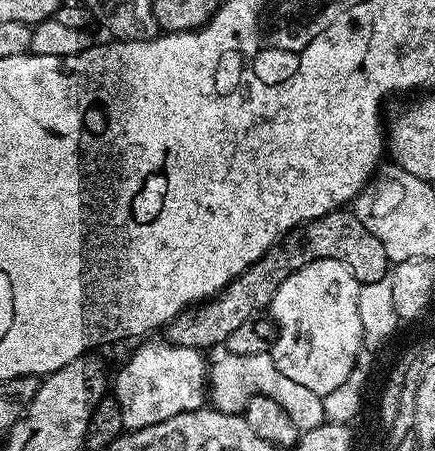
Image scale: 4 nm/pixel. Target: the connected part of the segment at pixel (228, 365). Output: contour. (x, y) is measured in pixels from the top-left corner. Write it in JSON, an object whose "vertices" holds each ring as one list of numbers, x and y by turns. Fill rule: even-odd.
{"vertices":[[225,352,217,361,209,364,209,386,207,389,207,400,220,412,244,413,247,402,256,396,275,398,283,410,295,422,298,433,310,432,312,428,318,428,320,424,326,423,325,411,323,410,323,397,307,390,300,382,291,382,287,374,275,366,272,355,269,352,263,354,231,354]]}

